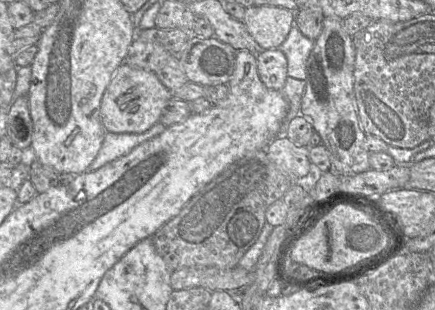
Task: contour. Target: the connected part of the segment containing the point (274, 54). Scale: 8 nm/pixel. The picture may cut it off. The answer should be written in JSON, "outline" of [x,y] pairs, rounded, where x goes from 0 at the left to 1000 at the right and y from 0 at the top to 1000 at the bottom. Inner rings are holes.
{"outline":[[[616,158],[598,161],[589,187],[602,268],[616,287],[646,294],[662,248],[655,177],[641,158]]]}

